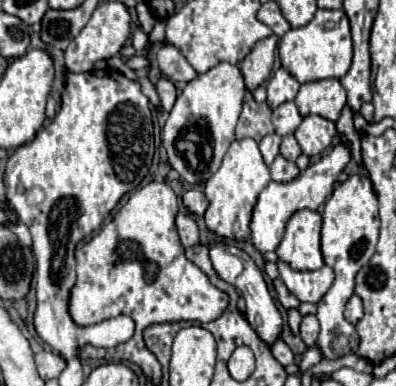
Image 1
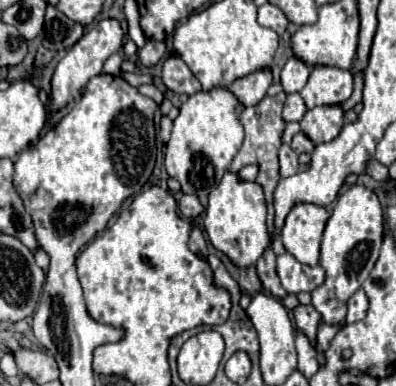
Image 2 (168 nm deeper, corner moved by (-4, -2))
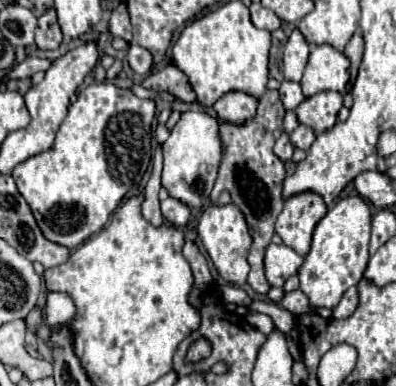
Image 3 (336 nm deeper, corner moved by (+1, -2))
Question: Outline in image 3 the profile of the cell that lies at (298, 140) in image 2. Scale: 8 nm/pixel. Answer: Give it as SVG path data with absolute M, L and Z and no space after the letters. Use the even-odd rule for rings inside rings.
M299 125L299 127L291 133L291 143L293 143L295 147L299 147L299 149L305 149L305 151L307 151L313 141L315 141L315 131L313 131L311 127L307 127L307 125Z

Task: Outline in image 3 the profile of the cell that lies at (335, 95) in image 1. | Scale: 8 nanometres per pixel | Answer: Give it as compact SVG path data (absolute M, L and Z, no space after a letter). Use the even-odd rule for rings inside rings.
M315 45L301 79L305 97L311 97L319 91L345 93L347 81L349 81L349 59L345 57L345 53L341 53L331 45Z

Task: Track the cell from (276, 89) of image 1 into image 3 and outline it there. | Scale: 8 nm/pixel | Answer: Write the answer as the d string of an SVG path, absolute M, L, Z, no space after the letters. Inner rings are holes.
M293 29L293 33L289 35L289 41L285 45L285 51L283 51L283 73L285 73L285 79L289 81L301 81L301 75L303 75L303 69L307 65L307 57L309 57L309 43L305 41L303 33L299 29Z

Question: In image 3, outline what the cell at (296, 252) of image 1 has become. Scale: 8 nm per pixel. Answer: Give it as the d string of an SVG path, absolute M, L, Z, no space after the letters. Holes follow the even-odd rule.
M313 191L297 193L285 201L275 231L281 235L287 247L295 249L299 255L307 255L311 247L313 229L325 213L327 205L321 195Z

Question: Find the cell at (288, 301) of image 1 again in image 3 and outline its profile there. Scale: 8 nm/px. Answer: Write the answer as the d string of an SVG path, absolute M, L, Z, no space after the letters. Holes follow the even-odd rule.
M265 91L263 99L259 101L259 109L255 119L247 121L245 125L231 125L219 121L219 139L223 139L223 159L219 165L217 181L211 191L211 201L217 201L217 193L229 191L231 203L239 207L245 215L249 233L251 233L251 251L249 251L249 285L253 291L267 295L269 283L263 273L263 253L265 247L271 243L271 235L275 233L277 215L283 209L283 179L287 175L283 161L273 153L275 133L283 133L283 117L285 109L279 99L277 91Z

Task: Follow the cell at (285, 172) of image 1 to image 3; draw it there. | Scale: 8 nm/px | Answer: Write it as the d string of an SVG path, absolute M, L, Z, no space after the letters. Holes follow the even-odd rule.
M283 133L283 135L277 139L277 143L275 143L275 155L277 155L281 161L289 161L291 155L293 155L293 149L295 149L295 147L291 145L287 133Z

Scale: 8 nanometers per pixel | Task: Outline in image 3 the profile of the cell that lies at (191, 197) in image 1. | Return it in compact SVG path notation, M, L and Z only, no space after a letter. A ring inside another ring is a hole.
M173 197L161 201L161 213L167 219L167 223L171 223L173 227L183 227L189 219L189 207Z

